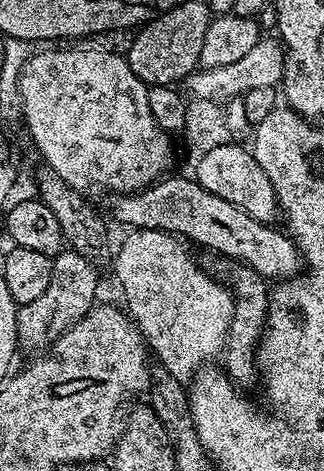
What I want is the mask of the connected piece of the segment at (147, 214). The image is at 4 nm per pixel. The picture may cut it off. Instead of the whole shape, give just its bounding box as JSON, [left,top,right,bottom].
[113,175,301,283]

